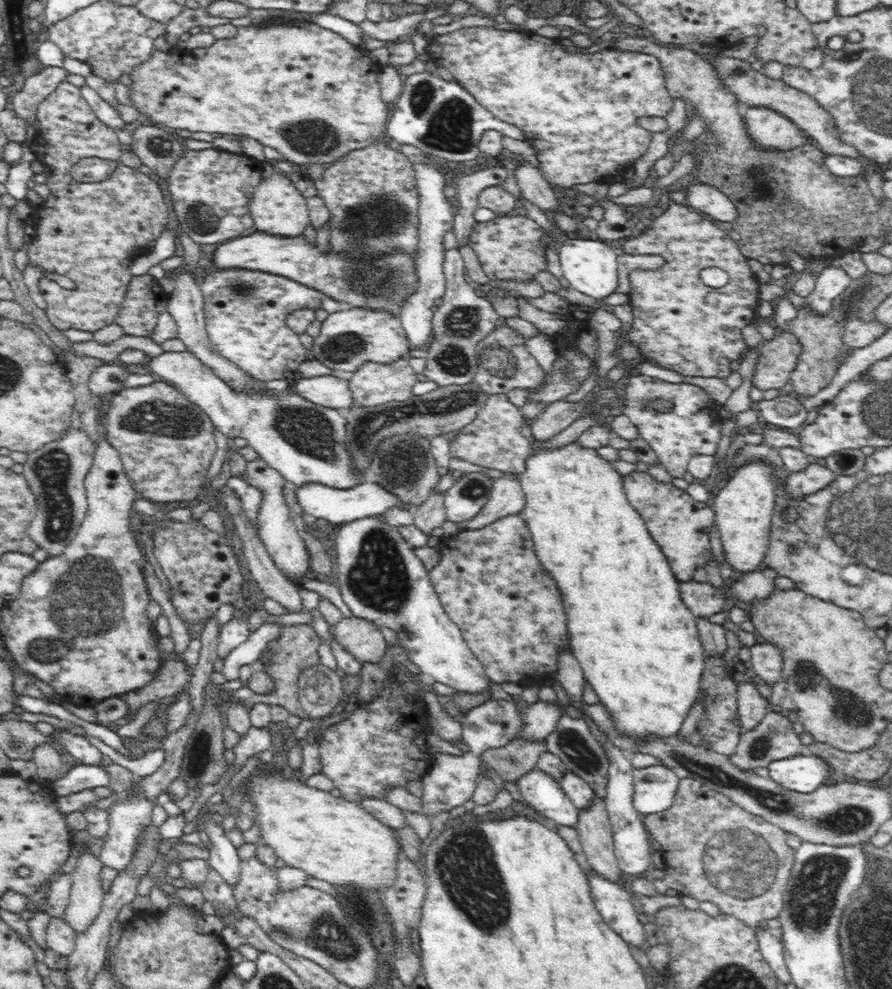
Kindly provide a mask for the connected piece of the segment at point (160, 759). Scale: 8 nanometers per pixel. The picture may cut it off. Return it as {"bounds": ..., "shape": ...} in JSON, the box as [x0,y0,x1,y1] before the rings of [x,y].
{"bounds":[84,733,165,778],"shape":[[[88,733],[84,735],[84,738],[92,745],[98,747],[98,749],[102,751],[102,754],[106,754],[114,764],[120,764],[120,766],[124,766],[124,768],[130,770],[135,778],[141,778],[152,774],[156,769],[162,766],[165,759],[165,752],[161,748],[148,751],[142,758],[127,759],[123,754],[118,753],[118,751],[112,749],[97,738],[90,736]]]}

